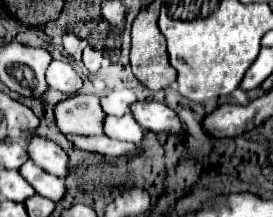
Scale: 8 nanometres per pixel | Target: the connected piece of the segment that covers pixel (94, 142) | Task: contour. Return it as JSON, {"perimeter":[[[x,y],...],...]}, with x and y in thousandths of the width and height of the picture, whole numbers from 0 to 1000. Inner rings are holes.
{"perimeter":[[[245,618],[245,645],[260,645],[297,691],[363,700],[385,719],[443,719],[443,710],[473,710],[473,700],[509,700],[509,682],[495,664],[407,645],[392,627],[267,627],[267,618]]]}

